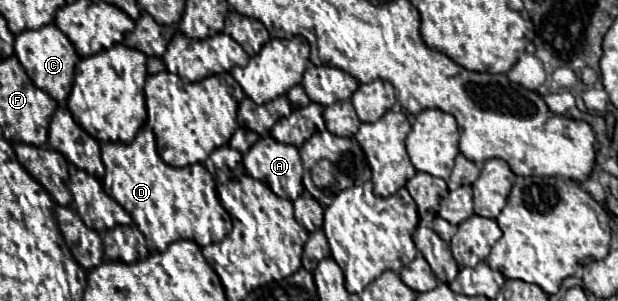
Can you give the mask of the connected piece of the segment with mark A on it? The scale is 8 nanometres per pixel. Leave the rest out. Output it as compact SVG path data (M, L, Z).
M270 135L260 137L250 147L250 151L244 153L244 169L246 169L246 173L250 177L254 177L258 181L264 181L278 197L284 197L284 199L294 201L304 191L304 187L302 187L302 161L300 161L298 149L294 145L278 143Z

